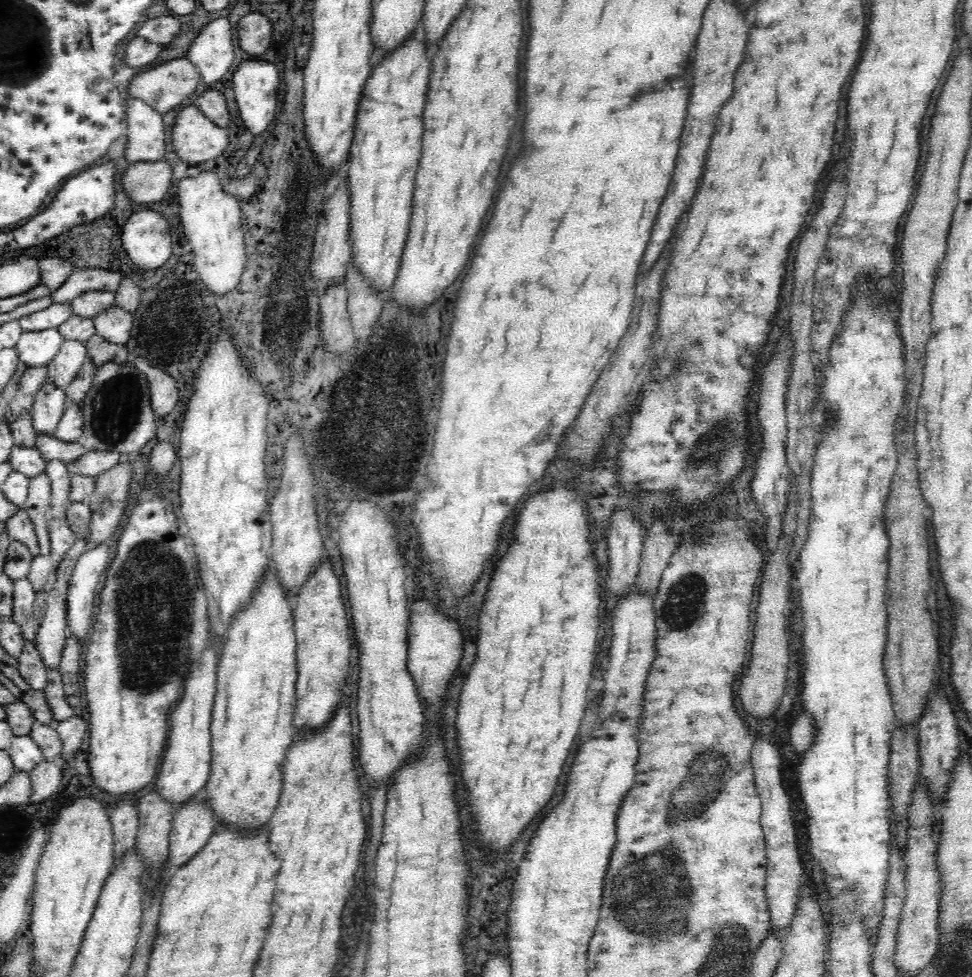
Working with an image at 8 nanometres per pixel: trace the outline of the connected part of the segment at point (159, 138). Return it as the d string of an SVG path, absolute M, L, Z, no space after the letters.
M137 98L126 102L128 142L126 160L136 162L157 162L165 160L166 128L162 113Z

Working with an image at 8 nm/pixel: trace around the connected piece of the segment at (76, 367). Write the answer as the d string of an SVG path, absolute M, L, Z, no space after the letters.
M64 340L58 354L47 364L47 378L54 386L65 389L76 378L86 357L85 343L78 340Z

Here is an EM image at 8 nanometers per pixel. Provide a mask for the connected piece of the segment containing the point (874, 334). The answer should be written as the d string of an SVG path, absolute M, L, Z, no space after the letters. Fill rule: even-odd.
M867 282L864 287L852 298L851 305L844 310L843 329L840 334L832 340L830 352L828 352L828 365L824 366L824 390L822 390L822 399L824 399L824 407L828 409L826 415L834 415L840 417L836 424L840 426L826 426L825 432L830 432L830 438L826 442L826 438L822 437L820 444L816 446L816 454L814 454L814 464L811 476L811 513L809 518L809 530L806 542L800 550L800 570L796 573L798 588L800 589L800 606L804 622L806 622L806 638L804 641L804 656L806 658L806 670L803 673L804 692L802 692L802 700L804 700L804 710L809 714L811 721L815 726L815 739L806 750L804 756L800 756L800 764L798 764L798 790L802 796L802 802L806 806L806 814L808 814L808 824L806 824L806 834L808 834L808 852L812 854L812 860L816 862L816 868L820 868L822 872L822 880L824 886L828 890L830 898L840 898L844 894L848 894L850 890L855 892L858 898L856 904L856 912L862 914L863 926L865 926L865 934L871 942L872 948L878 942L878 932L880 932L880 920L882 920L882 909L884 909L884 890L886 890L886 882L888 882L888 870L890 870L890 824L892 824L893 808L890 805L890 795L888 795L888 776L890 763L890 740L892 740L892 732L898 725L896 713L893 709L892 696L889 690L888 680L885 678L884 672L884 650L886 646L886 630L888 630L888 616L887 608L885 608L885 582L887 581L887 558L889 549L889 538L885 532L884 511L885 502L888 500L888 495L891 491L891 482L893 474L897 467L897 453L895 450L894 429L897 421L897 414L900 412L901 404L903 403L903 394L905 390L905 362L903 357L903 342L899 333L899 323L897 322L895 311L885 308L885 306L877 306L877 300L873 296L874 285L872 282Z

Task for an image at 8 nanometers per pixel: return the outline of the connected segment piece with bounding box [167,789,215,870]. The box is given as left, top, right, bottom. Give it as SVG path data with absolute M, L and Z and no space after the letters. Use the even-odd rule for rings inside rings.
M205 789L173 813L167 860L178 869L192 860L212 836L215 821L208 809Z

